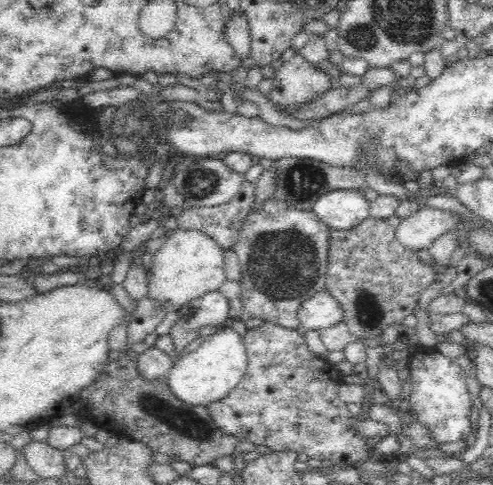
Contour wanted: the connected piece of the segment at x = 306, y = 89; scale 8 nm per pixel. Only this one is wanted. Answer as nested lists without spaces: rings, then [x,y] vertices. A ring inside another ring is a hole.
[[[299,53],[282,62],[273,76],[266,101],[283,115],[296,116],[333,85],[328,74],[309,65]]]

